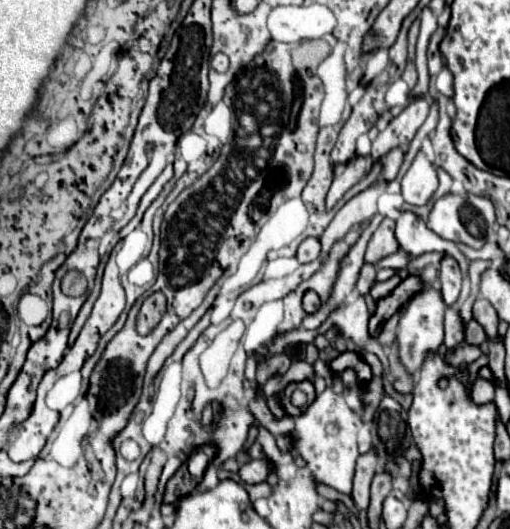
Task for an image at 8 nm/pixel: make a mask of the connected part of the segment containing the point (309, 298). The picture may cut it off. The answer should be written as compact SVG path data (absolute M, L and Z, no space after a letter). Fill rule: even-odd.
M308 290L308 292L304 294L304 310L306 310L308 314L312 314L312 312L318 310L318 306L320 306L318 294L316 294L314 290Z

